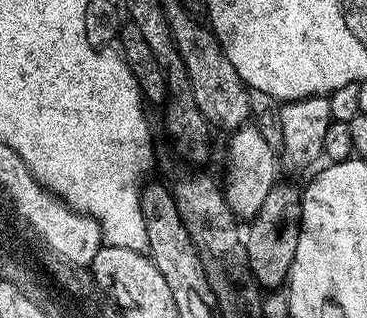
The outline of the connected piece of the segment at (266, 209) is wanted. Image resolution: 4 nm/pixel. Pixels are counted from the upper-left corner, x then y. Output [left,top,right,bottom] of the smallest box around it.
[244,180,302,292]

